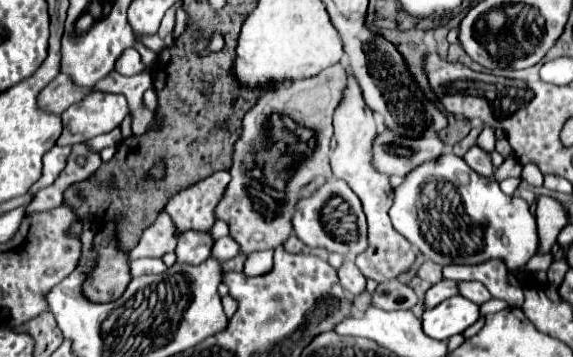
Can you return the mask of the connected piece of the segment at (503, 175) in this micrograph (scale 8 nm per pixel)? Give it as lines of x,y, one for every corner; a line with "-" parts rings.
509,155
509,157
503,161
503,165
495,169
495,175
493,175
493,179
499,181
499,183
501,183
503,179
507,179
507,177
521,177
521,165
519,165
519,161
517,161
513,155

